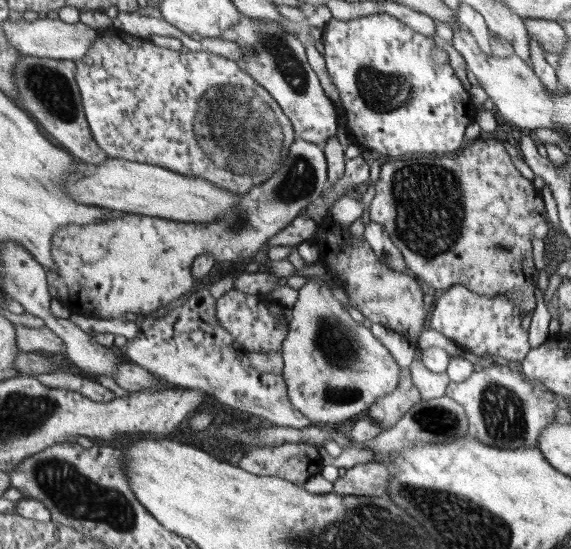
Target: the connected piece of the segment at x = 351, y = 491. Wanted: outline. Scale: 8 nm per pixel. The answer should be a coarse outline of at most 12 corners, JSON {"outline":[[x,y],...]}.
{"outline":[[365,463],[333,485],[337,495],[387,497],[389,467]]}

